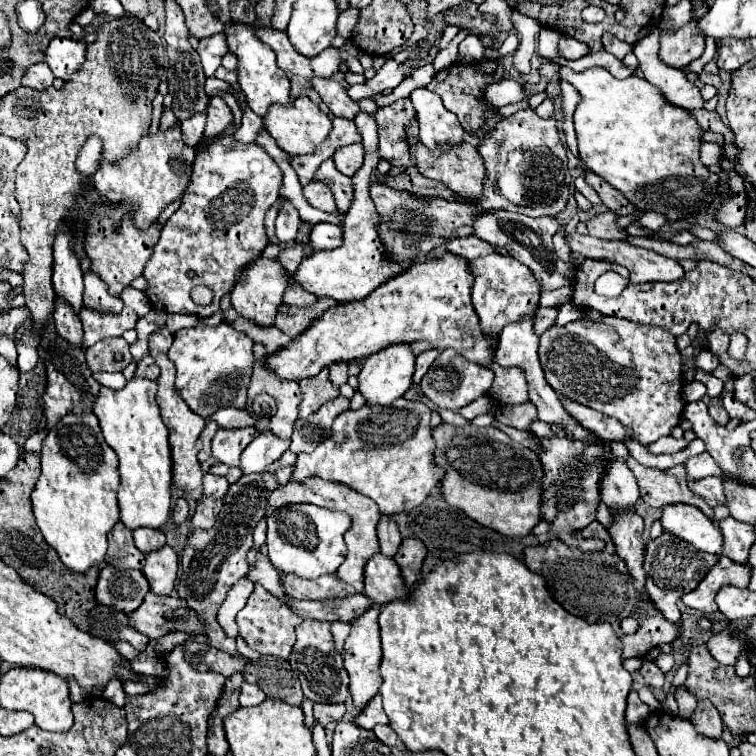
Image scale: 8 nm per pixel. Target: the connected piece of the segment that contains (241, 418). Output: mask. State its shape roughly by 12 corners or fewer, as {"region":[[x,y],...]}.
{"region":[[219,410],[211,416],[219,428],[243,428],[255,422],[247,410]]}

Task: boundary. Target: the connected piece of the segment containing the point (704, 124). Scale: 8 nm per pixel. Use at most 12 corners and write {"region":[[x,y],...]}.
{"region":[[689,110],[705,131],[721,133],[724,144],[733,144],[734,134],[716,111]]}

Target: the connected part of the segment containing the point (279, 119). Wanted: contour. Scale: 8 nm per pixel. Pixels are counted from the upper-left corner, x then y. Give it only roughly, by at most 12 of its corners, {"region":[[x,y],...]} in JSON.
{"region":[[309,96],[271,106],[269,134],[291,156],[313,154],[333,130]]}

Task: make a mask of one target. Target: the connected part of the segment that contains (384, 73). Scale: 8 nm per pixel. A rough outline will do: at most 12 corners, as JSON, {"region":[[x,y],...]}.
{"region":[[389,58],[377,74],[349,86],[351,100],[371,98],[397,88],[411,62]]}

